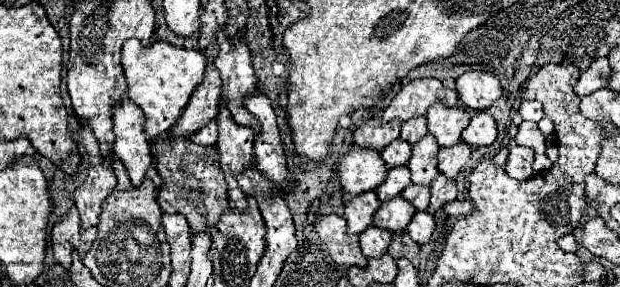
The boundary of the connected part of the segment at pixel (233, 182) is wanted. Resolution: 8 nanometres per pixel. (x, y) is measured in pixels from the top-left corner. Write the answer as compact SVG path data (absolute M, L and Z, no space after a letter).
M221 102L219 106L219 152L221 152L221 168L225 172L227 184L229 184L229 200L233 202L233 208L239 212L247 210L245 194L241 192L237 184L237 176L245 172L247 168L255 166L253 156L253 140L255 132L251 128L235 124L229 110Z

